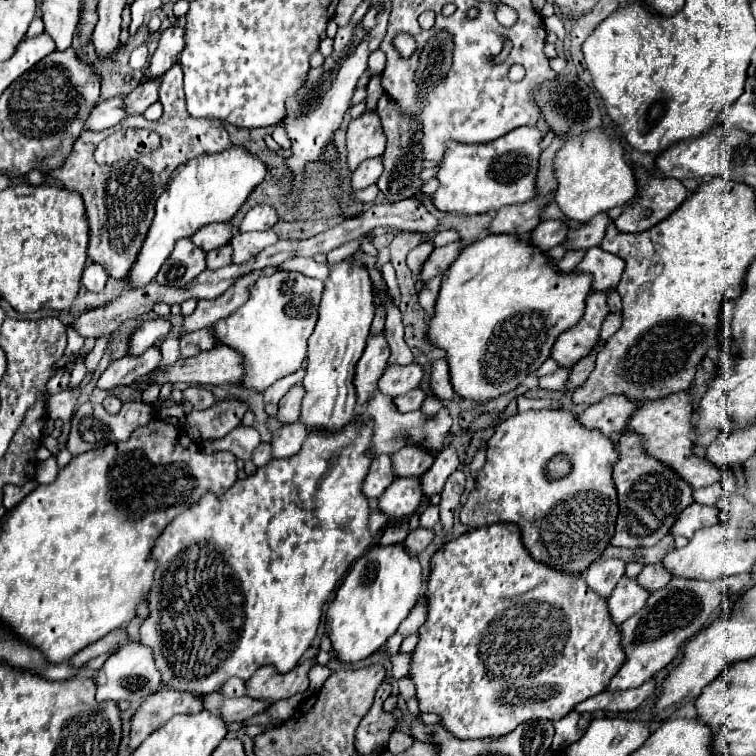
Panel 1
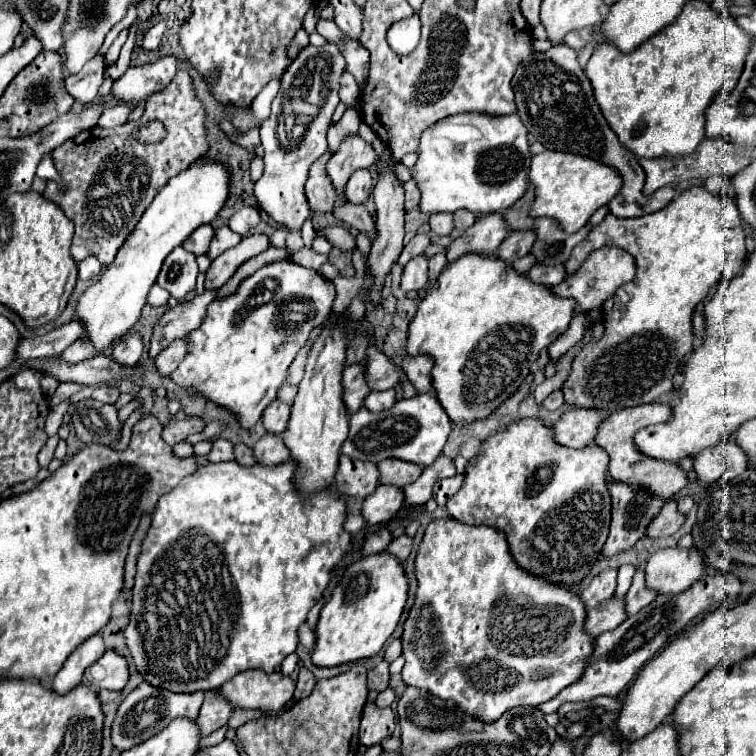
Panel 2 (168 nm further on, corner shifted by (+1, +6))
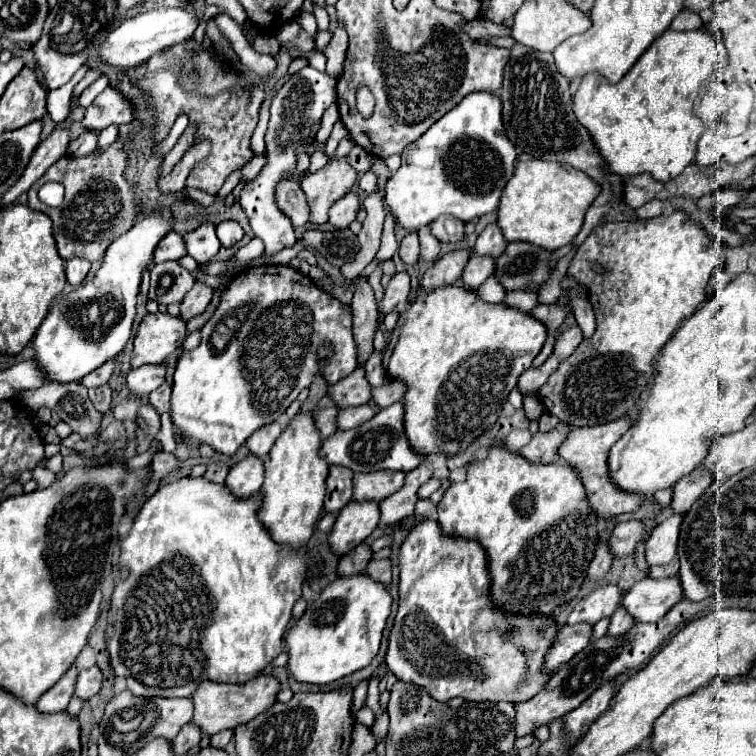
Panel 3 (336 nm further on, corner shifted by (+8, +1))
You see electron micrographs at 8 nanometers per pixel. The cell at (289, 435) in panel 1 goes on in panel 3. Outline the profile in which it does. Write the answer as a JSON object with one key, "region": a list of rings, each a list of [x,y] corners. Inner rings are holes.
{"region":[[[246,455],[230,469],[226,477],[226,485],[238,497],[250,497],[258,493],[258,489],[262,487],[262,459],[254,455]]]}

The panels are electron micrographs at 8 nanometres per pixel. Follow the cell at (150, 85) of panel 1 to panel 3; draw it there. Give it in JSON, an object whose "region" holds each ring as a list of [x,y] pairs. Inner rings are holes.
{"region":[[[86,129],[78,139],[74,139],[74,141],[70,143],[68,153],[70,153],[70,155],[76,155],[76,157],[88,155],[88,153],[92,153],[92,151],[94,151],[96,143],[98,143],[98,133],[94,133],[94,131]]]}

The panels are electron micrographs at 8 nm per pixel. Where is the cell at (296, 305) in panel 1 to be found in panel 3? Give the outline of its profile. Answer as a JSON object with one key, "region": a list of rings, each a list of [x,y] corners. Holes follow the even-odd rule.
{"region":[[[286,265],[246,269],[234,277],[234,283],[224,293],[220,307],[200,329],[200,335],[200,345],[192,353],[180,357],[176,365],[170,415],[174,425],[190,439],[188,445],[206,443],[224,455],[236,453],[256,429],[276,421],[298,397],[298,393],[312,383],[318,371],[314,351],[320,345],[334,345],[334,355],[326,367],[328,383],[336,383],[338,379],[350,375],[358,365],[358,345],[352,335],[352,317],[342,309],[342,303],[314,285],[310,277]]]}

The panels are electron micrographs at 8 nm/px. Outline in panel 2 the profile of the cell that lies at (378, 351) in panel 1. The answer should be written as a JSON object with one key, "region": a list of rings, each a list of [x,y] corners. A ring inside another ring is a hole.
{"region":[[[363,364],[347,366],[343,370],[343,404],[349,414],[357,412],[363,406],[365,396],[369,394],[369,386],[365,384],[365,372]]]}

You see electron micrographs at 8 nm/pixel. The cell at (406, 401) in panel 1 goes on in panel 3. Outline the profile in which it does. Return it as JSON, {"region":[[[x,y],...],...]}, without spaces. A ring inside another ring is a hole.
{"region":[[[370,403],[350,407],[350,409],[340,409],[340,413],[338,413],[338,429],[354,429],[354,427],[362,425],[364,421],[368,421],[374,413],[376,413],[376,409]]]}

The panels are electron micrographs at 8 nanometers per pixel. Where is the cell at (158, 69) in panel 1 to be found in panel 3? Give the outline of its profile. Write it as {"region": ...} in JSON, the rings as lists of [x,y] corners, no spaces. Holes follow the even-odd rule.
{"region":[[[108,85],[86,109],[82,125],[84,129],[90,131],[102,131],[112,123],[122,125],[122,123],[132,123],[134,119],[136,119],[134,103],[122,91]]]}

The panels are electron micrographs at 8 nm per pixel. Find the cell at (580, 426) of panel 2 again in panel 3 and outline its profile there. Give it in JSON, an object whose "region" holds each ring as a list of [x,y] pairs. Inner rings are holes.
{"region":[[[558,423],[548,433],[536,433],[532,435],[532,441],[520,449],[520,455],[532,463],[554,463],[558,461],[558,445],[566,441],[568,431],[570,431],[570,425]]]}

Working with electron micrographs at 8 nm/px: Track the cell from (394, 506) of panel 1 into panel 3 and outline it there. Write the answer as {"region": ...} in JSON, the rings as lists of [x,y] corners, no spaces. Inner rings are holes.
{"region":[[[350,501],[336,517],[330,533],[330,545],[338,555],[346,555],[360,545],[380,521],[380,509],[376,501]]]}

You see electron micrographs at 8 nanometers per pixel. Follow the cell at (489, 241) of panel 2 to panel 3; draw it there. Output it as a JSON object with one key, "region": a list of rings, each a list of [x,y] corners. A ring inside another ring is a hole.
{"region":[[[458,249],[458,251],[450,251],[444,257],[440,257],[426,273],[422,279],[422,287],[426,291],[432,291],[436,287],[444,287],[444,285],[456,285],[458,277],[462,277],[462,265],[466,265],[466,261],[474,255],[472,249]]]}

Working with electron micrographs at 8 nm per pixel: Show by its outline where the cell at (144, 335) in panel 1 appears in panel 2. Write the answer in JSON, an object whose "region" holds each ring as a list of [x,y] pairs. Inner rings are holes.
{"region":[[[133,334],[123,338],[117,346],[113,346],[113,352],[109,354],[109,358],[119,366],[135,366],[141,352],[143,352],[143,342],[139,334]]]}

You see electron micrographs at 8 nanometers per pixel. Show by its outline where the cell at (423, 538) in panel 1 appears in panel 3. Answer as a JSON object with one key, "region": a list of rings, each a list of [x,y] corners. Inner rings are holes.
{"region":[[[372,559],[368,563],[368,567],[366,567],[366,573],[372,579],[388,585],[390,579],[392,579],[392,561],[390,559]]]}

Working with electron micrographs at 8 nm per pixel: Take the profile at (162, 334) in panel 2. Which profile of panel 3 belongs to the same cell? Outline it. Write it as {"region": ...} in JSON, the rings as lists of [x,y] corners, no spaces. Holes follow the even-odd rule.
{"region":[[[150,313],[138,325],[132,351],[132,367],[166,361],[176,351],[178,341],[186,337],[186,319],[170,313]]]}

